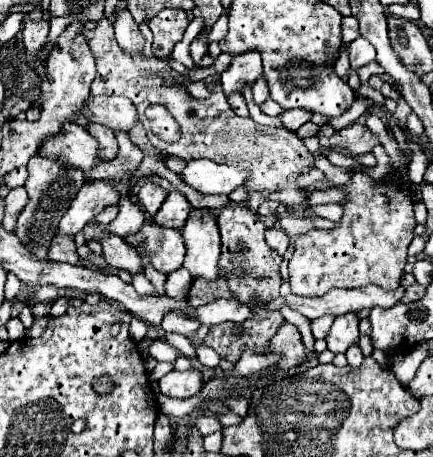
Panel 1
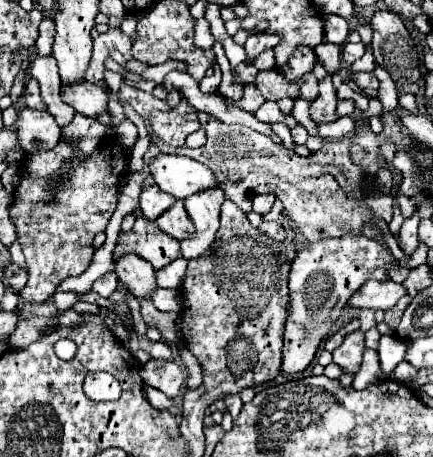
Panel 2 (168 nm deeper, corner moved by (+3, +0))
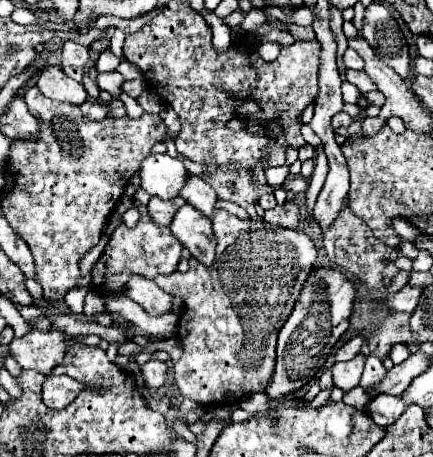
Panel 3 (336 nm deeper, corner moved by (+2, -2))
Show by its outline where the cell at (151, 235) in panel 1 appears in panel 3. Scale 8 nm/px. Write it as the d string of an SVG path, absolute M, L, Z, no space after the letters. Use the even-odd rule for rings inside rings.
M142 218L134 228L118 226L110 236L106 250L92 268L92 290L98 296L108 296L112 292L122 292L130 276L138 274L154 280L160 274L172 274L180 262L182 244L172 236L170 228L158 228L150 218Z

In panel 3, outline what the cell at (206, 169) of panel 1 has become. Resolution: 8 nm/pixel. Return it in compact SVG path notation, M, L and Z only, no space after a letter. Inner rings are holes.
M150 154L138 168L140 186L150 196L158 196L162 200L172 200L182 190L188 172L178 158L168 154Z

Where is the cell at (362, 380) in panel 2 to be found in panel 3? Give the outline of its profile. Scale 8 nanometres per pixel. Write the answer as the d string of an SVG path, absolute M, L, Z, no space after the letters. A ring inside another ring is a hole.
M368 356L366 358L366 366L364 366L364 374L362 374L362 380L360 380L360 386L366 390L366 388L378 384L378 380L382 380L384 374L386 374L384 364L376 356Z

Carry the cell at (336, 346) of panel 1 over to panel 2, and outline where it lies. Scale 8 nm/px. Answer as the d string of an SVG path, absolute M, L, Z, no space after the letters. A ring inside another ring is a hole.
M355 330L345 336L343 344L333 350L333 362L339 364L345 372L357 372L361 364L361 354L365 350L363 344L363 332Z

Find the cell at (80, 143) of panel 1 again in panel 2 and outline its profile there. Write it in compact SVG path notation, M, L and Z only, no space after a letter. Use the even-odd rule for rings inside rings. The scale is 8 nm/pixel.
M23 108L19 112L19 142L27 154L39 152L43 148L55 148L59 144L61 128L55 118L45 110Z

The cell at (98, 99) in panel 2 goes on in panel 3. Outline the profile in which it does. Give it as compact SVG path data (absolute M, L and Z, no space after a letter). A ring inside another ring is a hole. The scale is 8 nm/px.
M46 66L38 72L36 86L40 92L52 100L68 102L68 104L82 104L88 98L84 86L72 78L68 78L60 66Z

